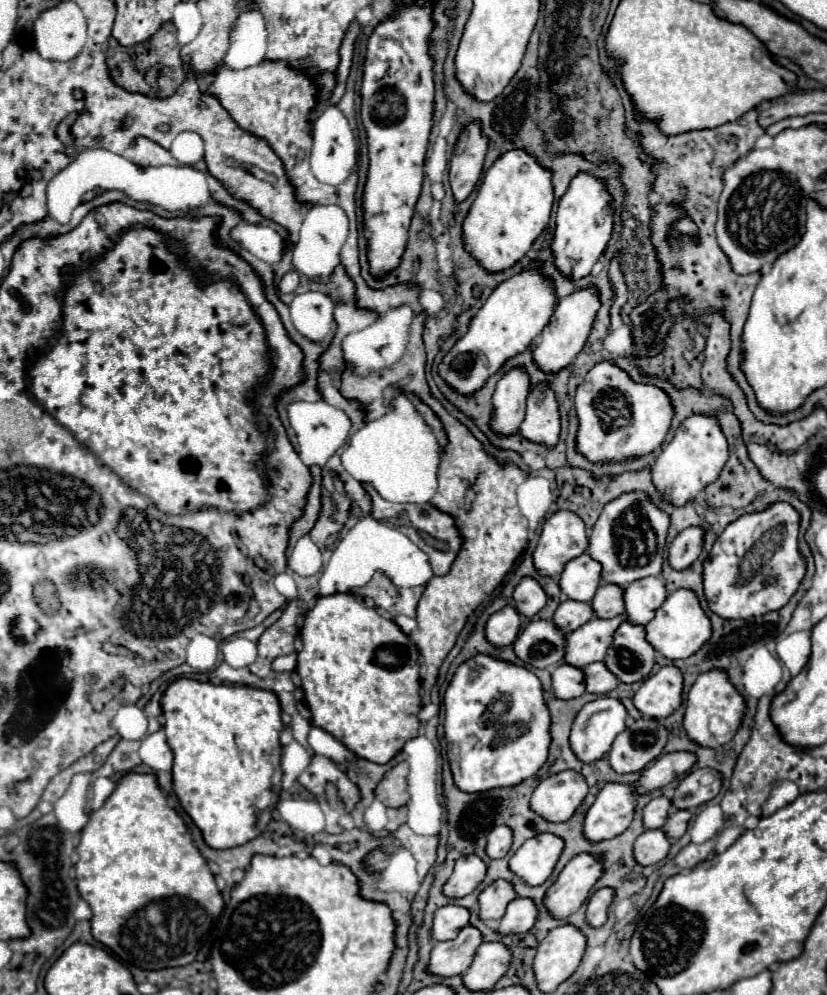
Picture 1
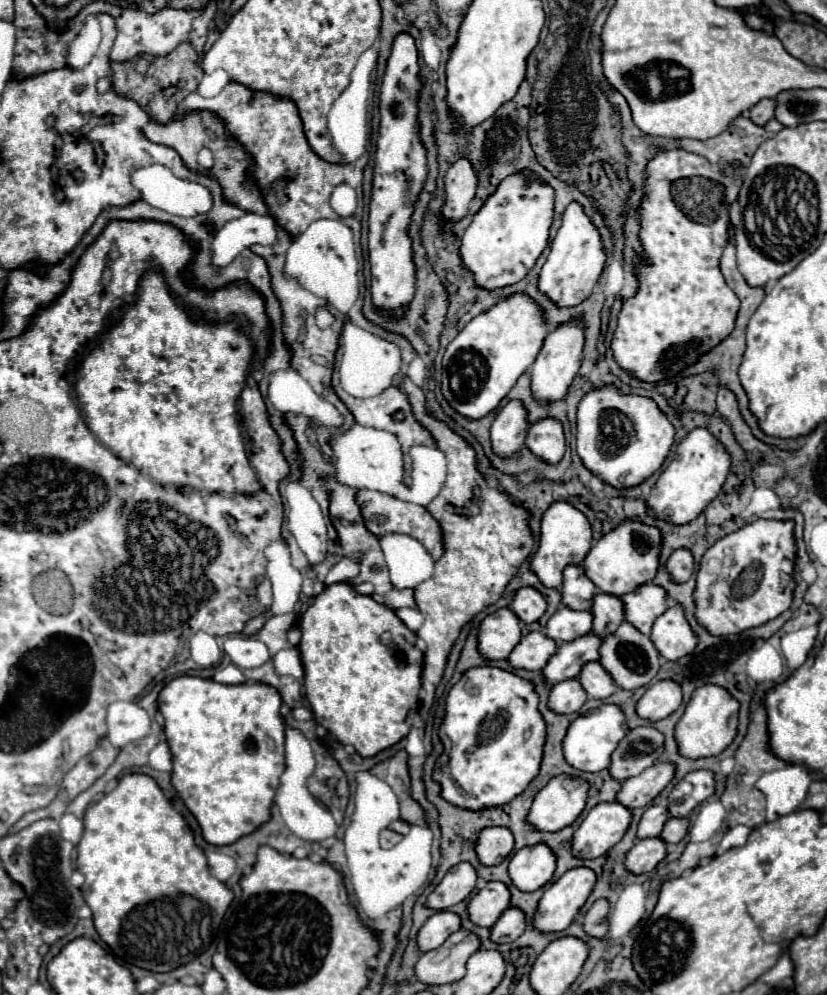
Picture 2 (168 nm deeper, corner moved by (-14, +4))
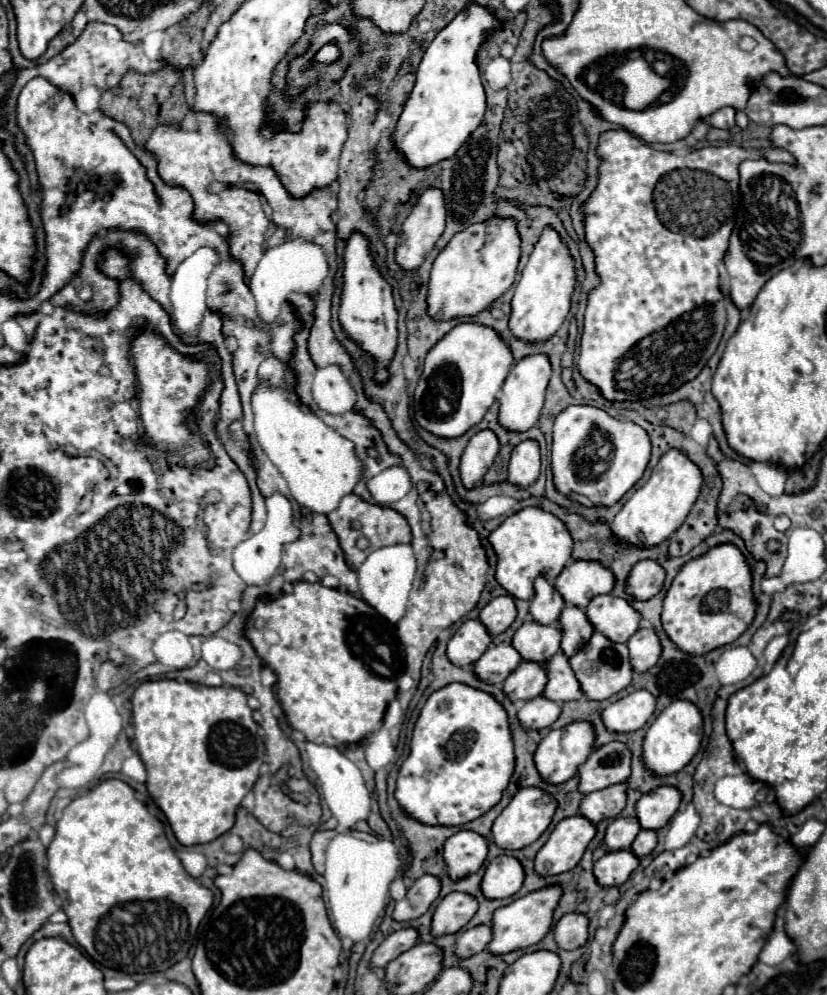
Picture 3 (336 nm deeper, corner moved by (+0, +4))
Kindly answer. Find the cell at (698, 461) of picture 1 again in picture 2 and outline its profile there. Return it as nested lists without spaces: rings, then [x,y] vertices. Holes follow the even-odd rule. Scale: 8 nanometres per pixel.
[[[694,428],[688,432],[688,436],[676,446],[674,460],[668,464],[668,468],[660,474],[656,482],[654,496],[648,498],[648,510],[664,518],[672,524],[688,524],[694,520],[718,494],[722,488],[728,472],[730,472],[730,454],[726,446],[706,428]]]

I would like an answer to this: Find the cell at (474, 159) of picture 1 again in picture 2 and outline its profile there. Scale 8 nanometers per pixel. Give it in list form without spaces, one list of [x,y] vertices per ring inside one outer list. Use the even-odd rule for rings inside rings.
[[[458,158],[446,174],[444,188],[446,188],[446,204],[442,210],[444,220],[460,220],[466,216],[470,202],[476,196],[478,174],[468,158]]]

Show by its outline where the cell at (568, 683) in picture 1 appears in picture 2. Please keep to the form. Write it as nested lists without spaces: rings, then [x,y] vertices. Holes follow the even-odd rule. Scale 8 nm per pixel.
[[[570,678],[570,680],[562,680],[562,682],[554,684],[554,688],[550,692],[548,706],[560,714],[572,714],[572,712],[578,712],[582,708],[586,698],[588,698],[588,694],[582,688],[580,680]]]

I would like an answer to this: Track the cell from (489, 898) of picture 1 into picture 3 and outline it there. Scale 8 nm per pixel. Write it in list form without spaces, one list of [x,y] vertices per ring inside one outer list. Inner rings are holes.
[[[462,892],[448,894],[434,910],[430,934],[432,936],[446,936],[456,934],[460,928],[468,924],[468,920],[476,914],[478,902]]]

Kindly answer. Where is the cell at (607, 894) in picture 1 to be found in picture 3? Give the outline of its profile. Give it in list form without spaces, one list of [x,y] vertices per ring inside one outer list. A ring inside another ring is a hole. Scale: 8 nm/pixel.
[[[566,914],[554,928],[554,940],[564,950],[576,950],[588,940],[588,918],[584,914]]]

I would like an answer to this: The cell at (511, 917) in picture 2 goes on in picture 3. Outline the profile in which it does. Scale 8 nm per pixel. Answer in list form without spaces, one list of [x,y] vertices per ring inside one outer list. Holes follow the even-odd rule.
[[[476,926],[476,928],[470,928],[466,932],[462,932],[458,938],[456,938],[456,950],[454,954],[458,958],[470,958],[472,954],[478,954],[486,948],[488,944],[488,938],[492,938],[492,932],[490,932],[490,926]]]

